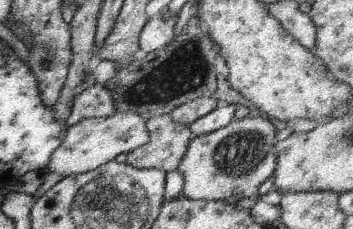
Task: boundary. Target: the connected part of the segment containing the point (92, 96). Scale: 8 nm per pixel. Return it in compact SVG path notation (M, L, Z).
M91 84L79 90L65 122L73 125L85 118L107 117L115 112L109 92L100 84Z

